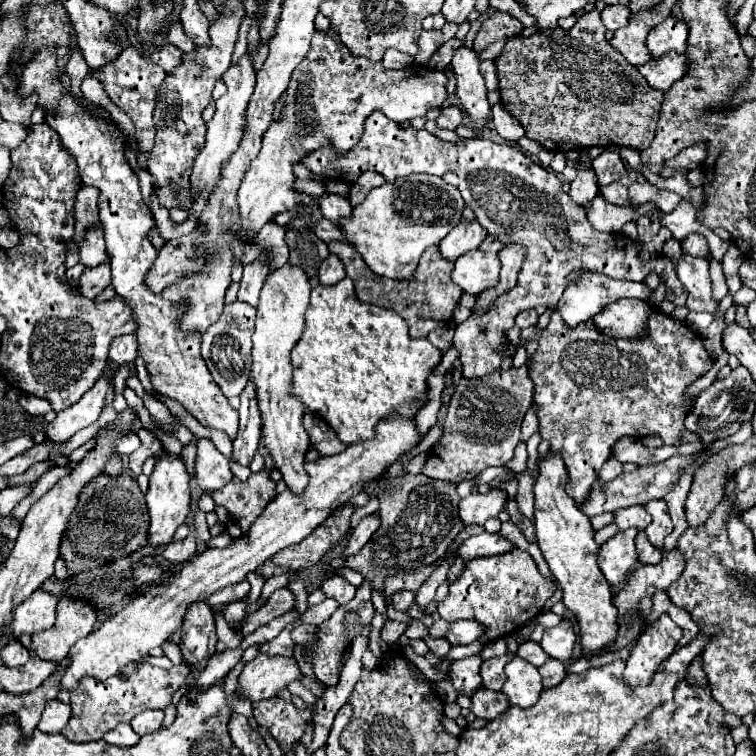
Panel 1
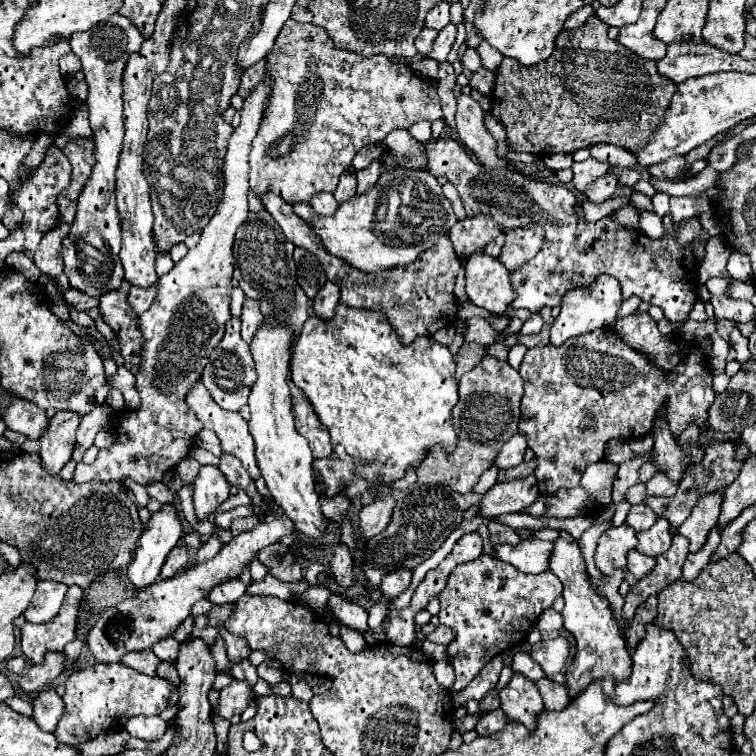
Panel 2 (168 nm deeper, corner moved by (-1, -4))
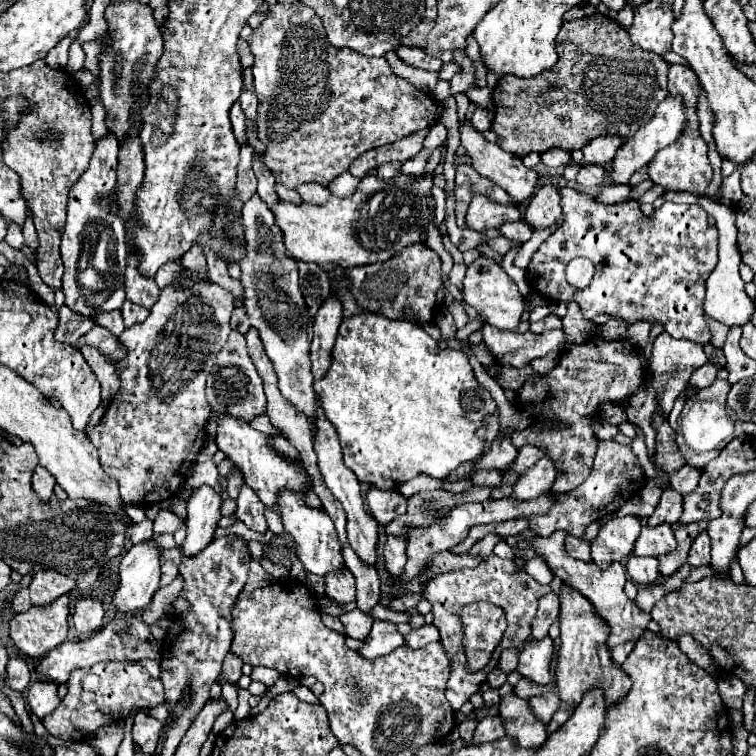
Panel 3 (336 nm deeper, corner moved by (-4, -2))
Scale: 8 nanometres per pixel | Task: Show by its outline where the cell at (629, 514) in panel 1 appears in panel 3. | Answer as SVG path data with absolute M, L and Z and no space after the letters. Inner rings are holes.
M668 486L664 488L654 514L648 518L648 526L658 526L662 522L676 524L680 514L682 514L682 494L678 494Z

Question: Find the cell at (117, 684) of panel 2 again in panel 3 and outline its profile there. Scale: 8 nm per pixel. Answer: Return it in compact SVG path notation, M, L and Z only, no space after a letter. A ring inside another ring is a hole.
M98 662L90 668L74 670L66 686L68 694L62 698L60 706L42 720L48 734L64 742L90 738L104 724L127 718L130 712L142 708L154 708L165 701L162 682L154 680L140 664L134 662Z

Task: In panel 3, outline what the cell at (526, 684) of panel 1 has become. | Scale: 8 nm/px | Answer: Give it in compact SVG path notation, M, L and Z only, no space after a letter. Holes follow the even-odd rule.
M516 692L502 696L500 718L504 722L506 734L516 738L518 744L524 748L540 746L548 738L546 724L542 724L542 722L538 722L538 718L534 718L534 712L530 710L528 700L520 698Z

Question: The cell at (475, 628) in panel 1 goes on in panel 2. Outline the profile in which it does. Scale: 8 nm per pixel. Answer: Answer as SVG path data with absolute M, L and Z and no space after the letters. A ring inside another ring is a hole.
M439 624L431 634L427 634L427 640L437 642L437 644L445 644L445 646L447 646L453 638L455 638L455 634L451 632L451 628L447 628L447 626L443 626L443 624Z

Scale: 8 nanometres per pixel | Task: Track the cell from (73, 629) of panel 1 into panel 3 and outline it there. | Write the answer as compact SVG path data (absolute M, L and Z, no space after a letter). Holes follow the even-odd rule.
M64 594L46 608L30 608L10 620L10 636L14 646L30 656L40 658L56 644L66 640L70 596Z

